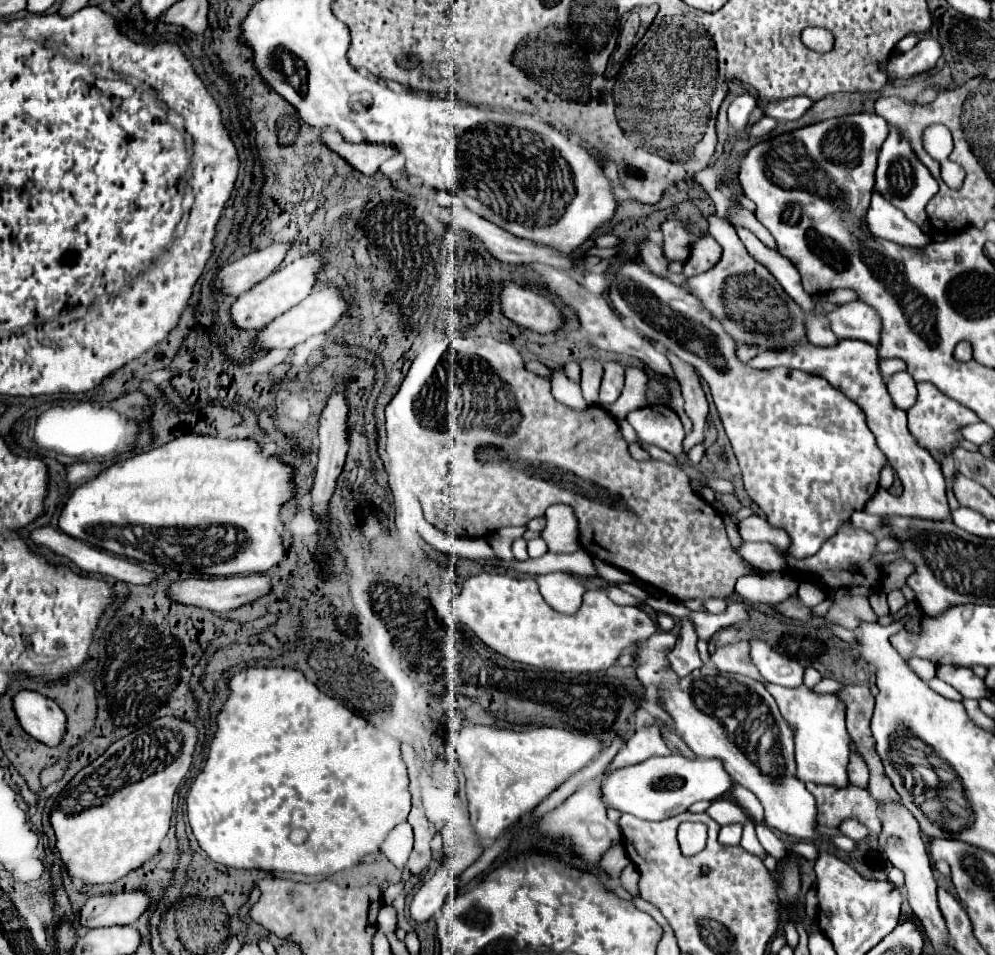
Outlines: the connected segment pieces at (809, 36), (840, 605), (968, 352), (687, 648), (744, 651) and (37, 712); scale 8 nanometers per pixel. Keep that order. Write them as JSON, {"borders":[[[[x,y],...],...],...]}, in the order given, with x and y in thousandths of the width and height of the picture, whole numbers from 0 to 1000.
{"borders":[[[[811,28],[805,35],[805,43],[823,55],[831,55],[837,51],[837,35],[827,28]]],[[[841,617],[835,623],[839,625],[839,634],[829,644],[831,650],[843,652],[851,659],[859,659],[863,650],[881,650],[871,625],[851,625],[851,617]]],[[[966,357],[962,363],[960,363],[960,374],[964,378],[974,378],[978,374],[978,361],[974,357]]],[[[690,646],[684,648],[684,661],[680,665],[680,673],[678,673],[676,682],[672,684],[672,692],[674,692],[676,703],[682,709],[688,709],[696,701],[705,701],[707,698],[707,692],[703,690],[703,682],[701,682],[698,654]]],[[[747,669],[719,680],[719,684],[715,686],[715,692],[725,703],[743,705],[743,707],[751,707],[751,709],[761,711],[761,713],[769,713],[769,711],[763,709],[763,703],[753,692],[753,673],[747,671]]],[[[21,721],[11,732],[21,761],[45,780],[57,780],[65,768],[65,747],[49,730]]]]}

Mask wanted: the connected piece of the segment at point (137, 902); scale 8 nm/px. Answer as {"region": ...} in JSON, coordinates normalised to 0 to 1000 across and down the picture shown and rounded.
{"region":[[[144,933],[89,939],[81,950],[79,969],[85,973],[134,969],[138,960],[148,952],[148,948],[150,939]]]}

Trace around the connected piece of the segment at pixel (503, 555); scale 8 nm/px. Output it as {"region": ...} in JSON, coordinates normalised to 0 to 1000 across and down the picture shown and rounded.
{"region":[[[511,552],[501,555],[495,564],[489,565],[490,570],[496,576],[499,583],[509,586],[516,586],[517,583],[513,579],[514,568],[511,564],[519,564],[525,562],[529,557],[529,552]]]}

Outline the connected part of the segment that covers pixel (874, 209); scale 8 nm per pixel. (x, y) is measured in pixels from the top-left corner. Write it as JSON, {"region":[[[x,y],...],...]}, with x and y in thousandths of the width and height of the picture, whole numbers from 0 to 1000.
{"region":[[[877,202],[875,217],[871,221],[871,236],[879,248],[899,252],[902,257],[930,259],[936,254],[936,248],[932,244],[928,244],[920,234],[914,234],[914,229],[910,229],[910,225],[902,221],[902,217],[889,213],[889,208],[885,208],[885,204],[881,202]]]}

